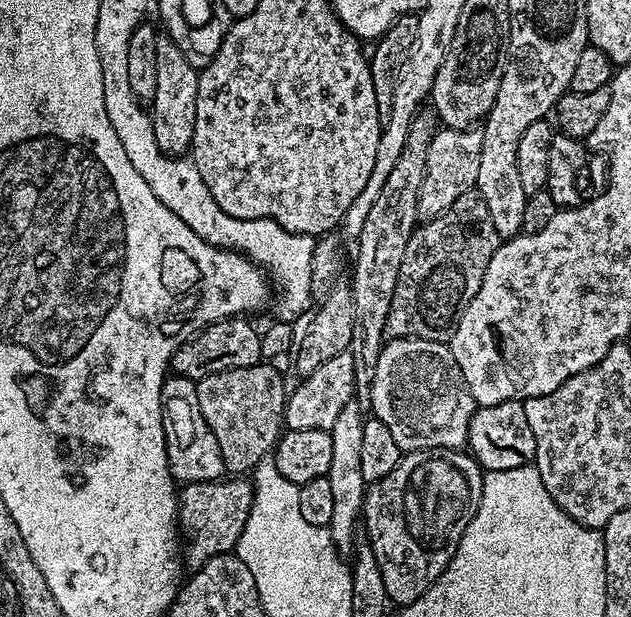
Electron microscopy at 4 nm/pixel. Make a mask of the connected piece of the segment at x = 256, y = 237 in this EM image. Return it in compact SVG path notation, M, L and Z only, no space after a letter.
M232 216L232 232L204 232L202 237L217 248L233 249L266 269L271 279L280 283L280 316L284 322L296 322L304 311L311 309L312 287L312 255L316 248L316 240L304 236L300 232L288 232L273 220L243 220Z

